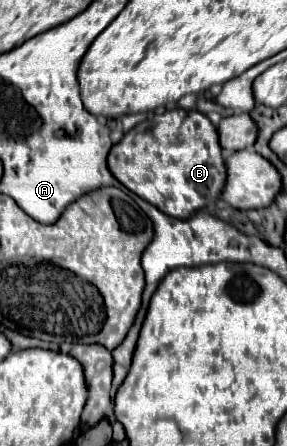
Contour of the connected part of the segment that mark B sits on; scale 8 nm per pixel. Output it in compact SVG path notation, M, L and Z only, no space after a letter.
M166 109L138 123L112 147L108 167L132 193L154 203L166 215L178 215L178 219L188 219L208 203L218 201L228 177L218 129L196 109Z

